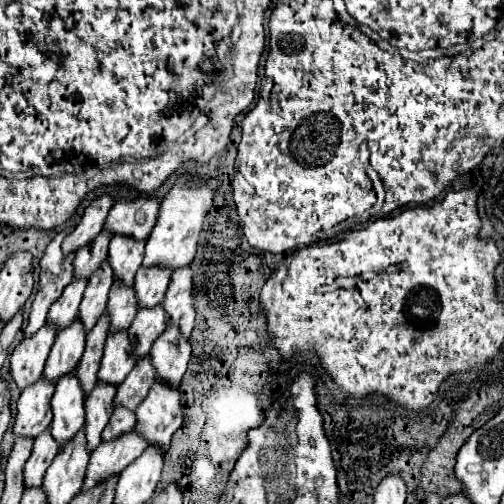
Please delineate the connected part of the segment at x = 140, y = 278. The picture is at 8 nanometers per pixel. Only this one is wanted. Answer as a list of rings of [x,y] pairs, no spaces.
[[[140,267],[134,279],[134,287],[132,287],[138,299],[138,309],[156,307],[164,297],[164,289],[168,289],[168,281],[170,281],[168,269]]]

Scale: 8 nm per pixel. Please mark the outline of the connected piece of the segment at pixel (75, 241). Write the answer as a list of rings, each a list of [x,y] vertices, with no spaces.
[[[100,197],[100,199],[94,199],[80,223],[74,227],[74,231],[64,239],[64,245],[62,245],[62,251],[64,255],[74,255],[80,247],[86,247],[92,239],[98,237],[98,233],[102,231],[102,225],[104,225],[104,217],[108,215],[108,211],[112,209],[112,199],[110,197]]]

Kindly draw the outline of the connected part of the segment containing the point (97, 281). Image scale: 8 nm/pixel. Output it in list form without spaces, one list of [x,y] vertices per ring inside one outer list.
[[[106,261],[104,263],[104,269],[100,269],[100,273],[94,273],[92,275],[92,281],[88,281],[88,287],[86,287],[84,297],[82,297],[82,303],[80,303],[78,319],[82,321],[86,333],[102,317],[110,287],[112,287],[112,269],[108,269],[108,261]]]

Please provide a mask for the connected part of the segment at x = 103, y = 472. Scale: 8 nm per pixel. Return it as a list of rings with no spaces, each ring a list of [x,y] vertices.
[[[134,431],[128,433],[128,437],[120,437],[120,441],[102,441],[100,449],[90,455],[82,491],[90,491],[108,477],[122,473],[132,461],[136,461],[136,457],[144,453],[144,449],[144,441],[140,441]]]

